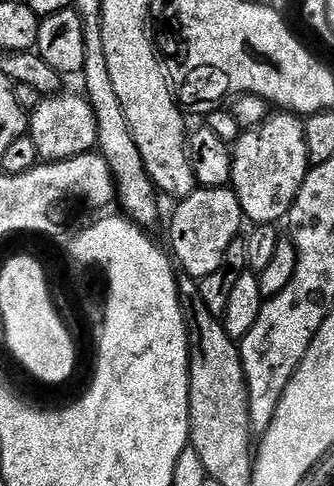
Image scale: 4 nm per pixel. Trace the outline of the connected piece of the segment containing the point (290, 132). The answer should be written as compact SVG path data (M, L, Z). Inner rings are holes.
M279 111L276 114L276 117L275 114L268 116L262 125L246 130L233 146L235 162L231 185L243 208L244 218L255 225L275 225L282 217L284 220L290 214L293 203L305 183L309 168L304 118L290 111Z

